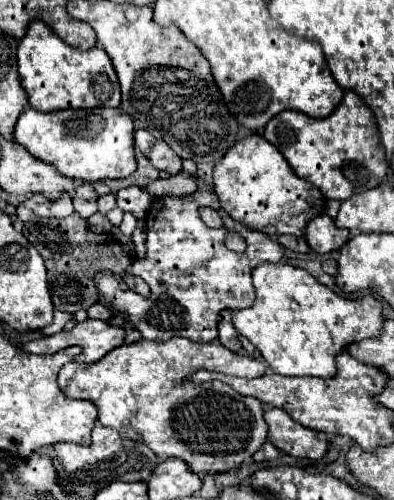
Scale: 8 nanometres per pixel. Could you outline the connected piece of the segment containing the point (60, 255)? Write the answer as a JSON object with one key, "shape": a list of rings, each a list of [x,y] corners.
{"shape":[[[77,213],[65,219],[35,219],[23,223],[23,235],[37,247],[41,257],[45,259],[49,291],[55,309],[77,313],[79,309],[89,309],[97,303],[97,289],[93,285],[93,275],[97,271],[109,269],[113,273],[125,273],[131,259],[125,255],[117,239],[109,233],[97,235],[87,229],[85,219]]]}

